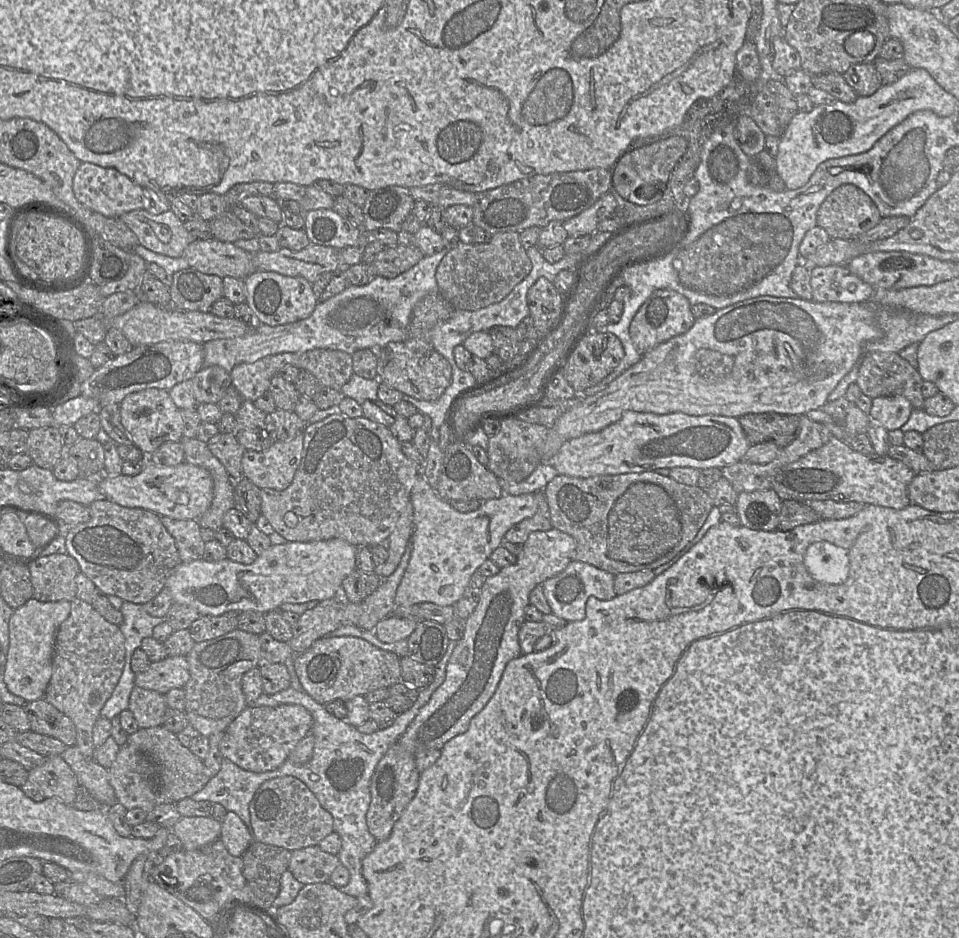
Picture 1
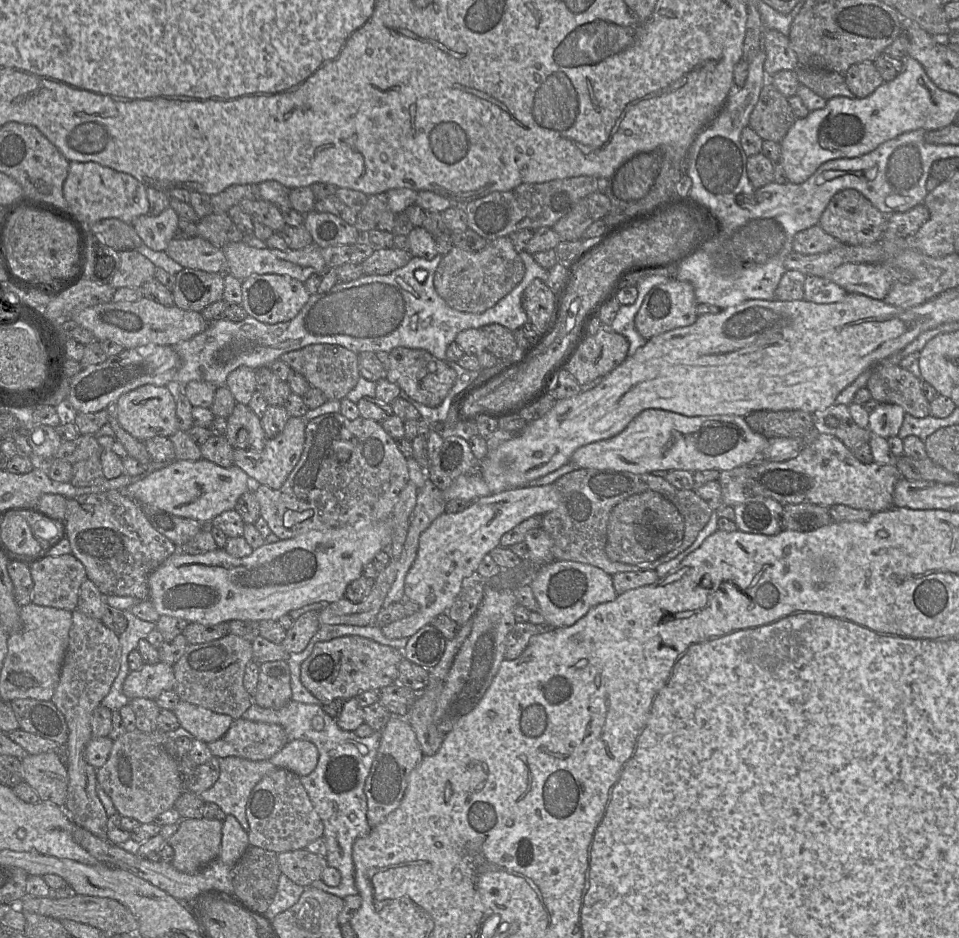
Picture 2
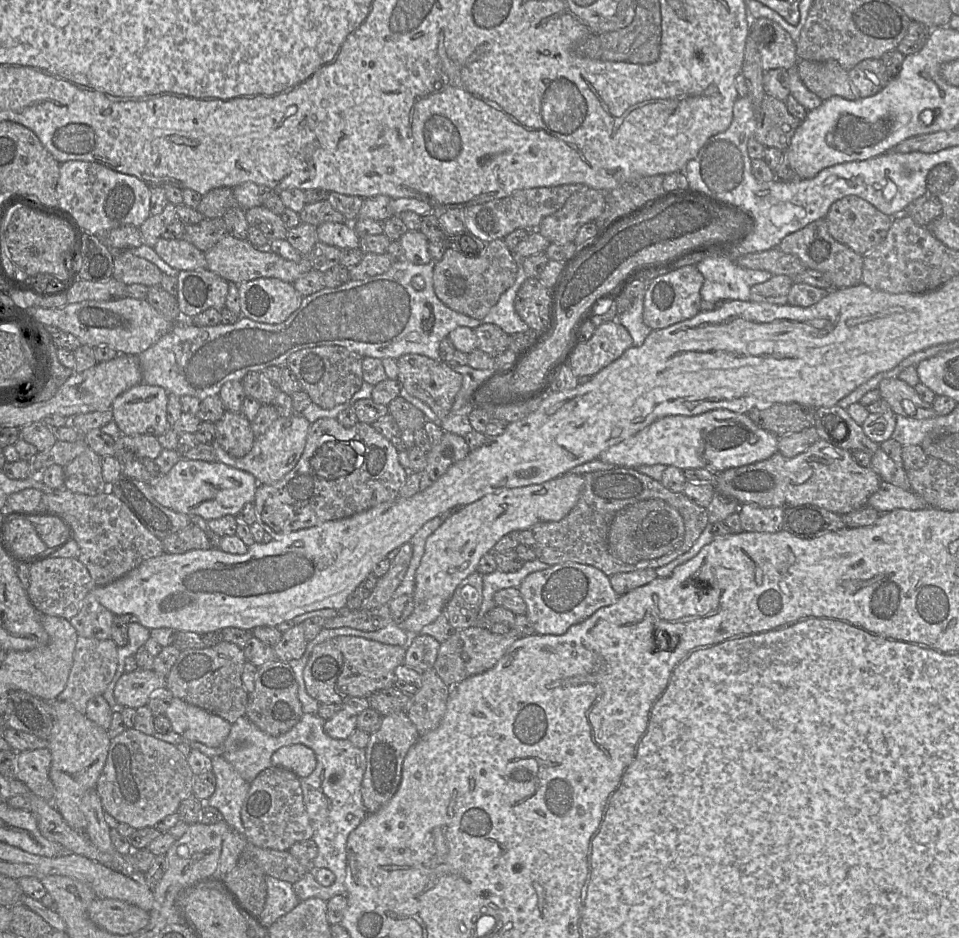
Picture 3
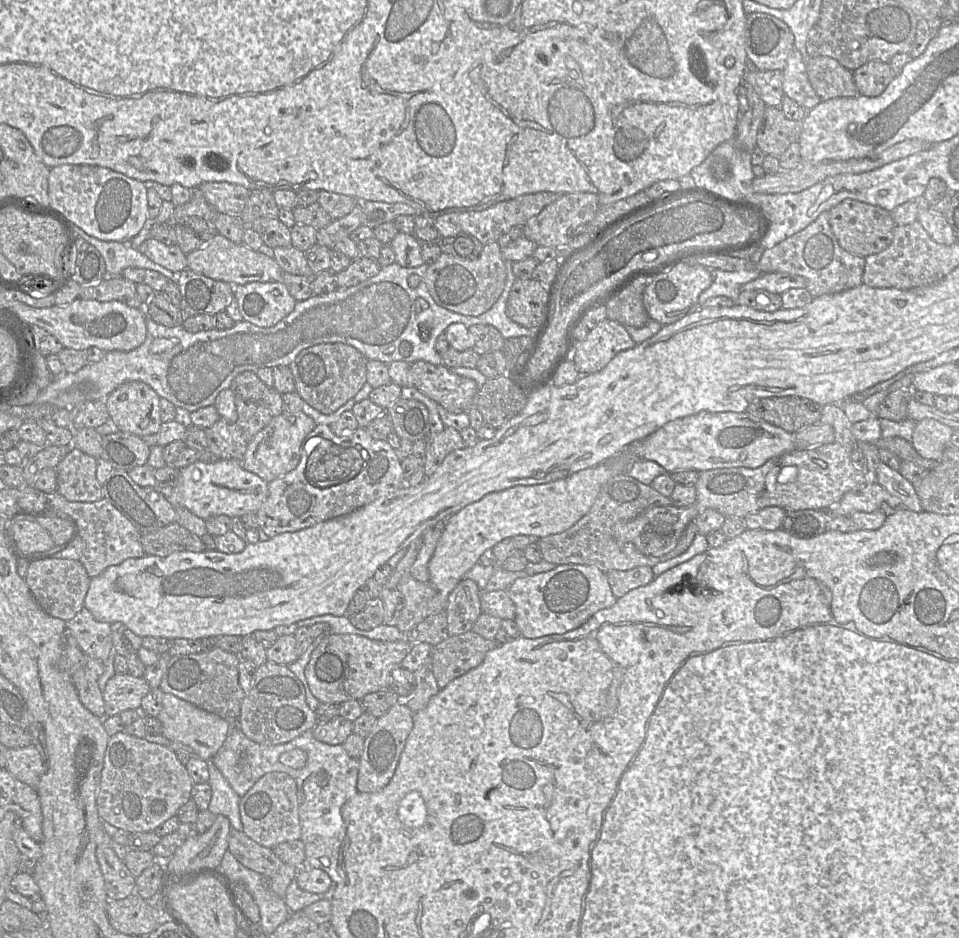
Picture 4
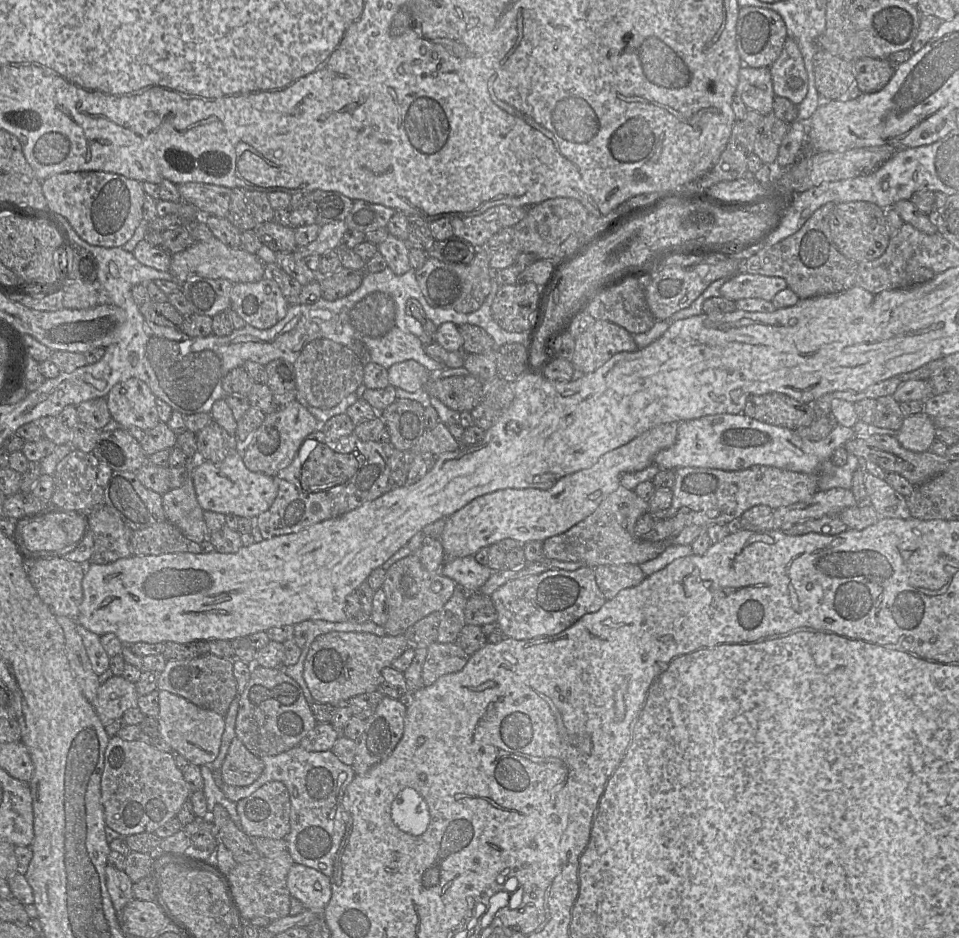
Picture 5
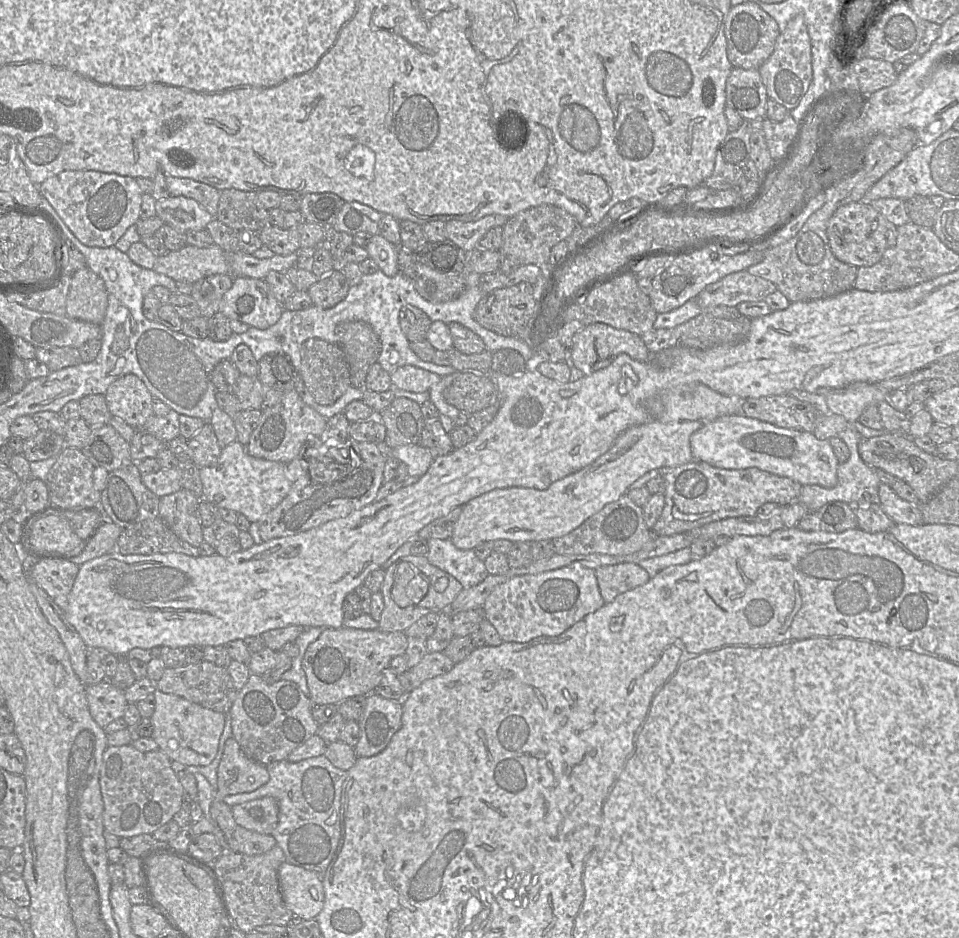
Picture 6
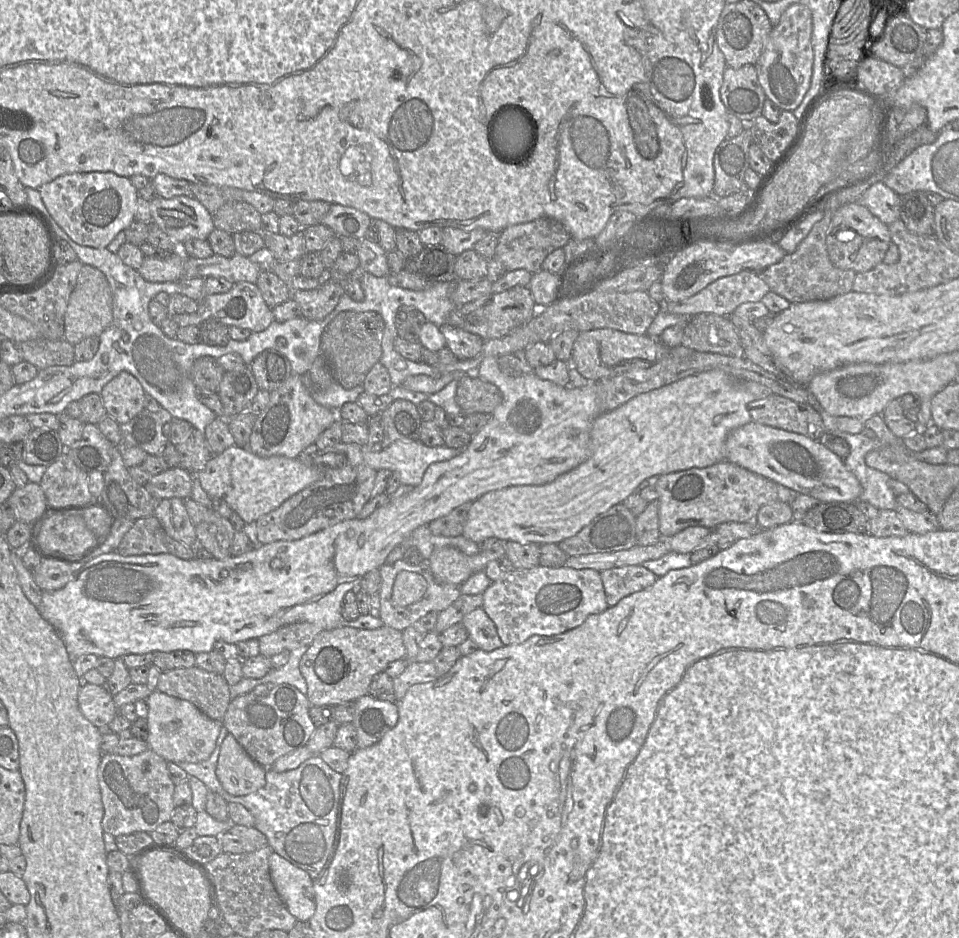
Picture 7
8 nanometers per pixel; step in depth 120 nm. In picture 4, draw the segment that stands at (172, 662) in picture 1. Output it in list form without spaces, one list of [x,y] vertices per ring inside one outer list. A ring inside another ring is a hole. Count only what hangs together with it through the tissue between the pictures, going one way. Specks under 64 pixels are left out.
[[[129,673],[112,676],[103,690],[106,716],[119,715],[128,709],[139,709],[143,697],[151,690],[144,677]]]

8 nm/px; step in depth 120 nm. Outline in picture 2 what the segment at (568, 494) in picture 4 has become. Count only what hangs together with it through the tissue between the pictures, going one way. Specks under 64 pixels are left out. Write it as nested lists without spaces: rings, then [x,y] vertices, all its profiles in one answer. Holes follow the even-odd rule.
[[[552,483],[542,486],[523,486],[494,493],[476,499],[461,512],[444,512],[439,515],[420,535],[417,557],[405,578],[405,599],[416,602],[419,605],[419,611],[381,627],[384,636],[389,639],[410,638],[419,629],[431,624],[437,616],[447,613],[461,590],[463,579],[477,571],[484,556],[500,546],[500,539],[504,533],[533,515],[544,515],[556,509],[559,504],[560,492]]]

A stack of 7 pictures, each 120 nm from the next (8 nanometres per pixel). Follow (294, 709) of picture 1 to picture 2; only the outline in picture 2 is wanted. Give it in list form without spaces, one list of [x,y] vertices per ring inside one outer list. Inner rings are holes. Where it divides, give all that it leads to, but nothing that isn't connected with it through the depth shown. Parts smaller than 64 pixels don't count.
[[[239,718],[233,721],[220,739],[208,743],[207,746],[217,758],[234,756],[264,761],[269,760],[288,742],[283,727],[278,724]]]

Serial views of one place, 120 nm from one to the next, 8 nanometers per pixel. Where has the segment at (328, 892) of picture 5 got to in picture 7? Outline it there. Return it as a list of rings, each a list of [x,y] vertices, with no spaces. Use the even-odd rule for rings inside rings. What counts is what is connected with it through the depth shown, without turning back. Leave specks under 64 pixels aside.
[[[276,852],[269,856],[269,868],[274,887],[288,911],[298,921],[309,921],[316,910],[313,879]]]

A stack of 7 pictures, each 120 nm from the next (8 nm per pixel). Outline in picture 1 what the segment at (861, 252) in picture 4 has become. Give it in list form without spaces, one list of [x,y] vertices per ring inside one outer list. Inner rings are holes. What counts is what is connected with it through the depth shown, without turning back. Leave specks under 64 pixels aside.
[[[853,184],[836,188],[821,204],[817,216],[817,226],[823,228],[831,239],[856,239],[875,227],[882,216],[872,199]]]

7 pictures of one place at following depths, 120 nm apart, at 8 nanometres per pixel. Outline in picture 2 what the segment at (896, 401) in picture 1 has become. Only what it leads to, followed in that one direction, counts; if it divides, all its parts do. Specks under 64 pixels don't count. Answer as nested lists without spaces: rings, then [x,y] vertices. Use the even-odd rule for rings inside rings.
[[[879,404],[869,413],[868,430],[885,439],[897,436],[905,416],[904,409],[897,404]]]

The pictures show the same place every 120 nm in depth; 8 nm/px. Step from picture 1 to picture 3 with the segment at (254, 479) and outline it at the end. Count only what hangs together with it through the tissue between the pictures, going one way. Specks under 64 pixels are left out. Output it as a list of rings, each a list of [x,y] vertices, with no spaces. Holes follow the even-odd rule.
[[[294,414],[289,417],[279,416],[264,434],[255,439],[251,451],[241,458],[230,456],[216,442],[211,444],[216,453],[216,461],[252,474],[256,478],[258,485],[271,485],[282,479],[298,463],[306,445],[310,426],[311,423],[301,414]]]

